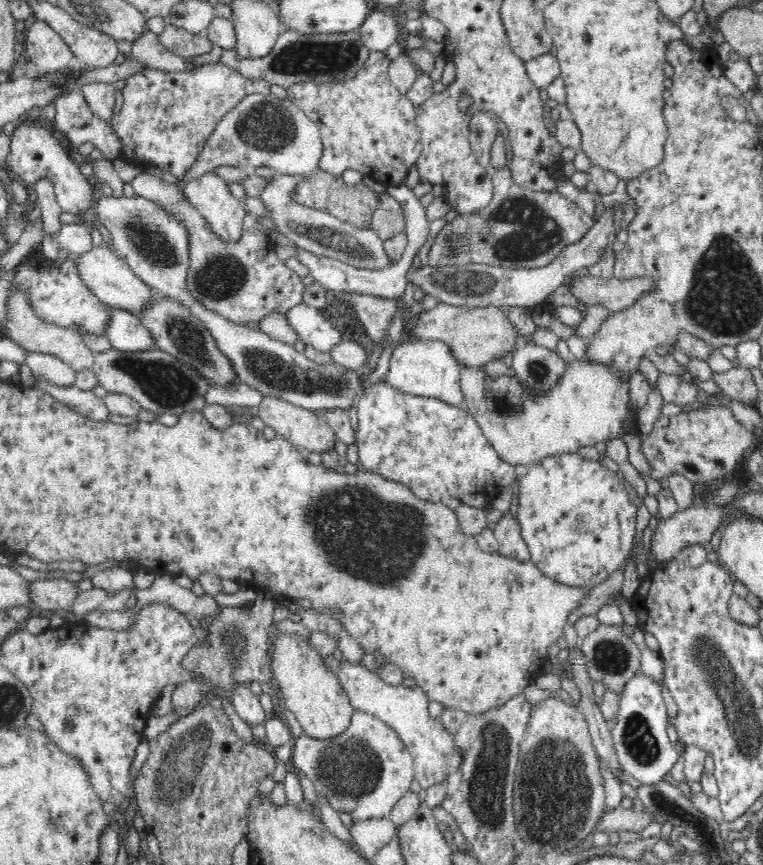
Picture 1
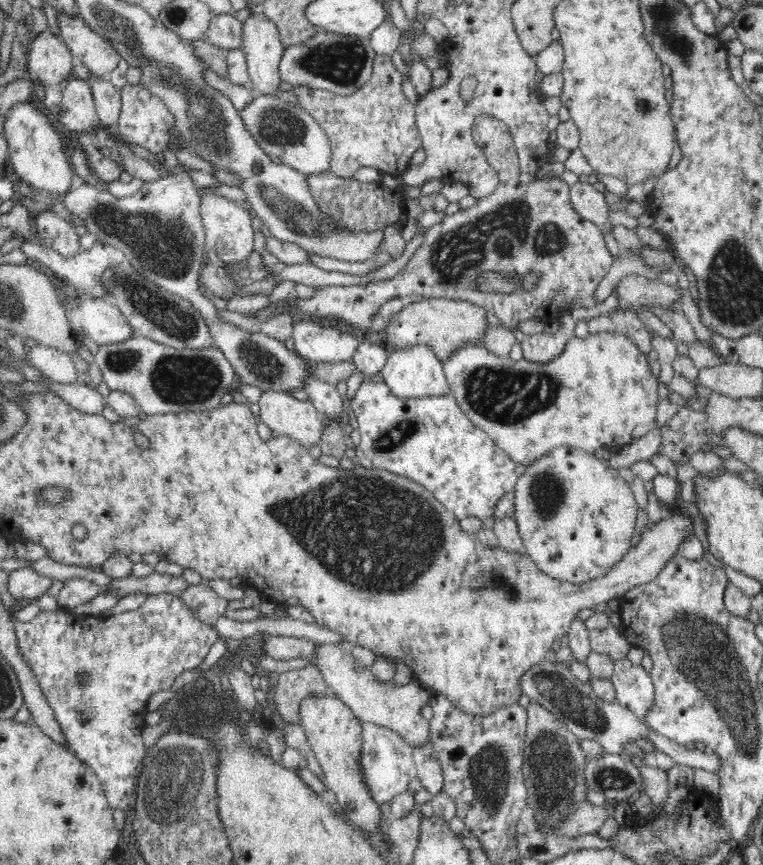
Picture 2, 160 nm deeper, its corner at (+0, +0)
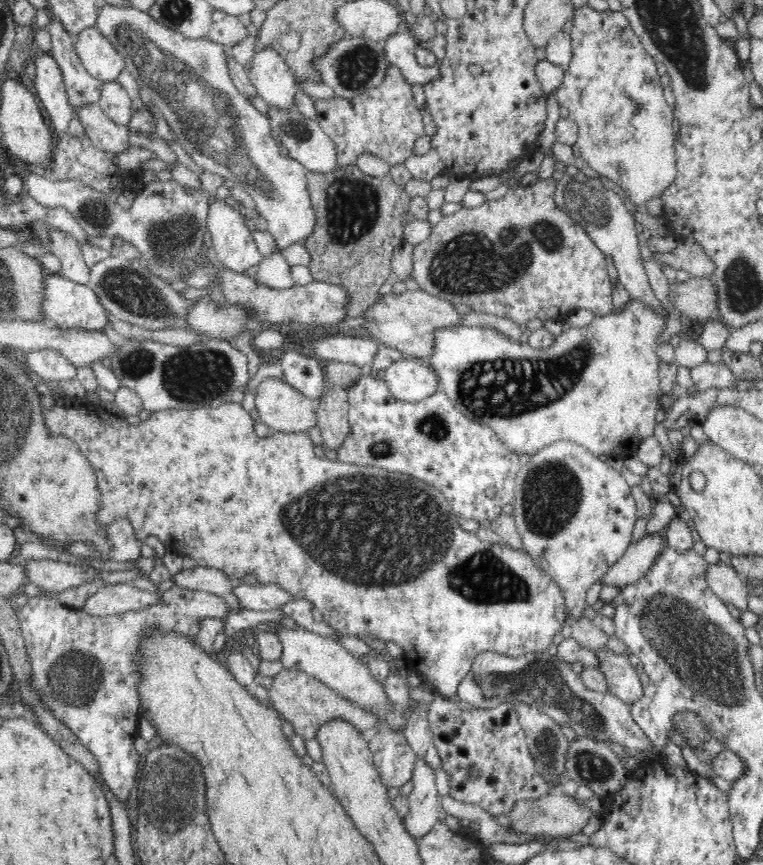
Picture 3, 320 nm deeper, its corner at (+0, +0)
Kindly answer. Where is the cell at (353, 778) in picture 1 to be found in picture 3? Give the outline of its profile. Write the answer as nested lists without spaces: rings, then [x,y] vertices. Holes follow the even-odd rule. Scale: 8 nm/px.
[[[381,729],[368,746],[384,788],[400,788],[412,778],[417,758],[401,731]]]

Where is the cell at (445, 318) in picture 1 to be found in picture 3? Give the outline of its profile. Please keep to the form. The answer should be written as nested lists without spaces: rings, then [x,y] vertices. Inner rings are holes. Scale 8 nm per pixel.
[[[424,289],[417,291],[405,291],[400,294],[393,292],[386,294],[383,298],[377,299],[362,314],[365,325],[362,329],[364,334],[375,338],[382,345],[397,348],[404,357],[417,357],[428,360],[433,351],[433,342],[435,341],[433,332],[437,328],[447,327],[450,325],[462,325],[460,313],[462,308],[454,305],[452,302],[428,294]]]

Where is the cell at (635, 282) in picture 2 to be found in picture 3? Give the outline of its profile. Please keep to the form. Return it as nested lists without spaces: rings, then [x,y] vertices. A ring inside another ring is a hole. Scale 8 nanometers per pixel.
[[[711,276],[691,277],[687,281],[673,283],[669,298],[680,313],[688,318],[704,321],[718,317],[718,293]]]

